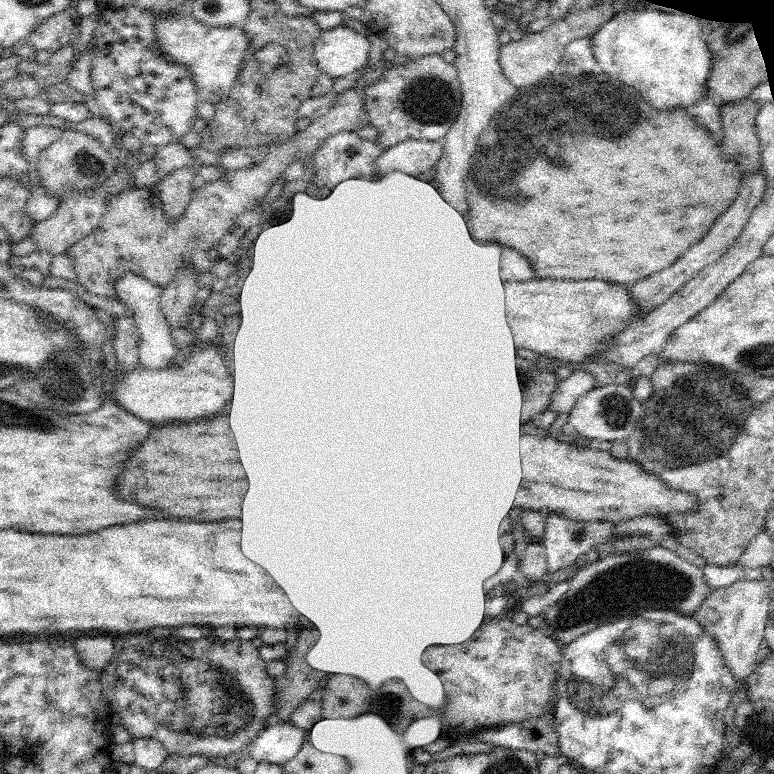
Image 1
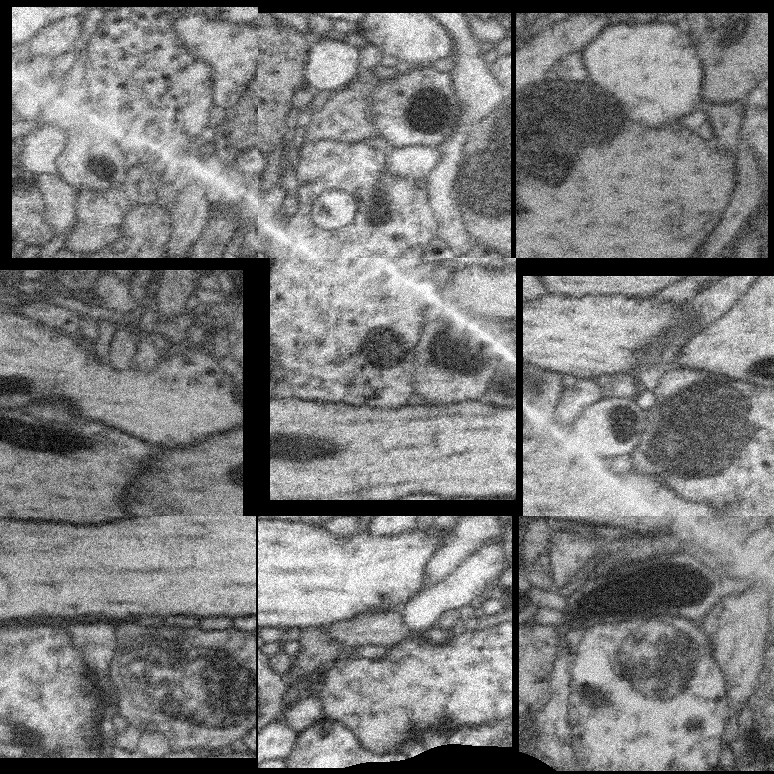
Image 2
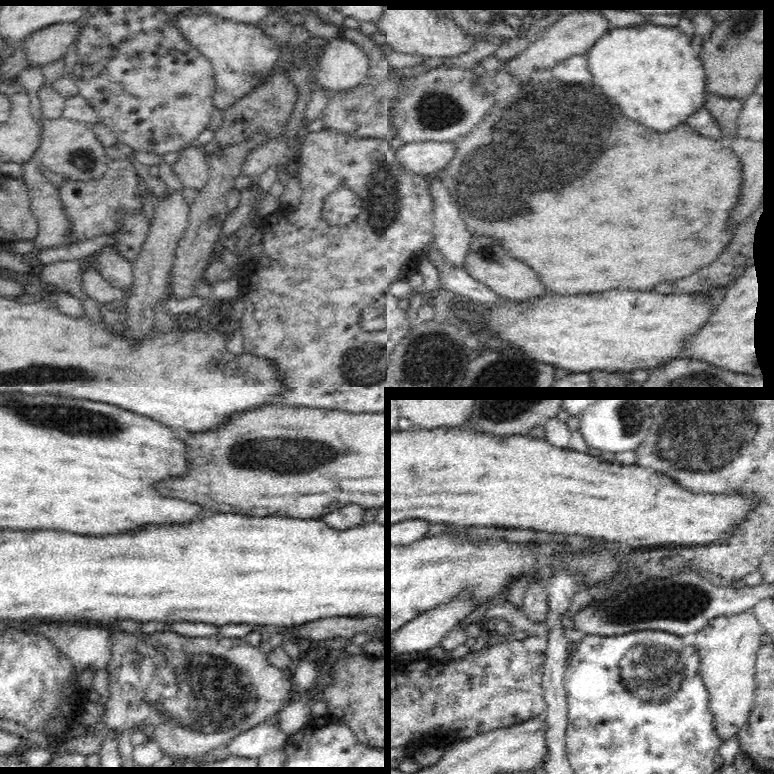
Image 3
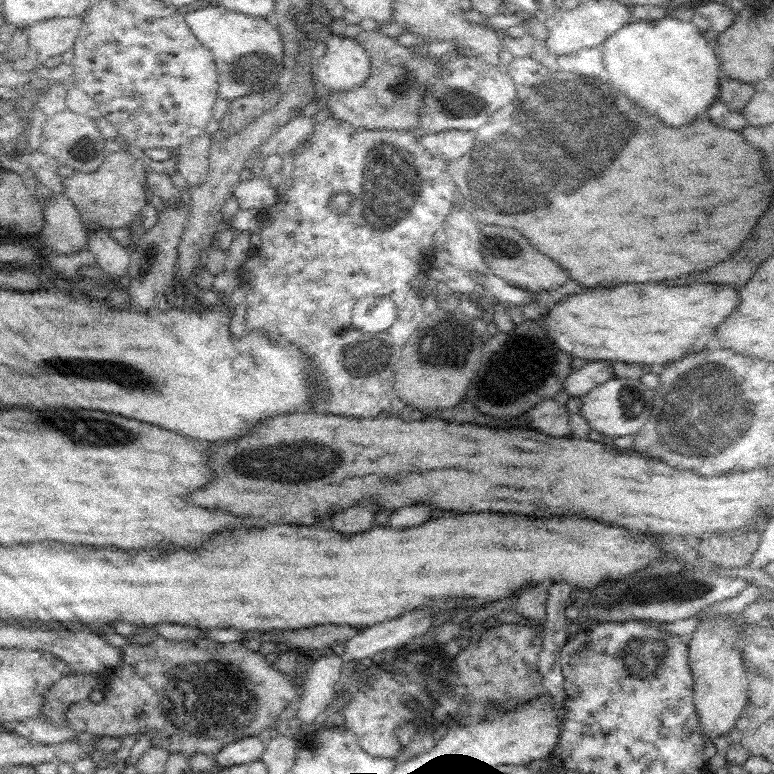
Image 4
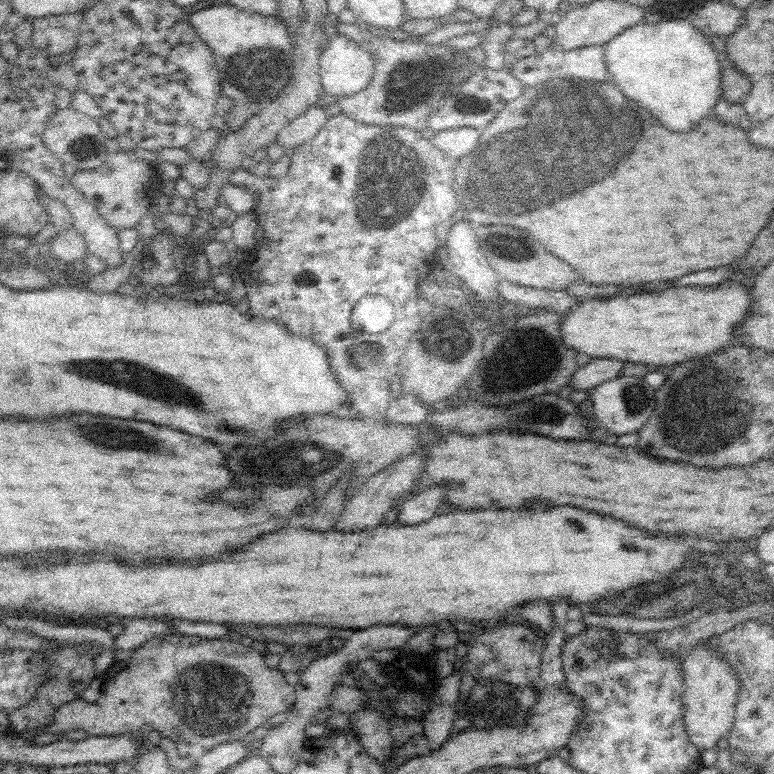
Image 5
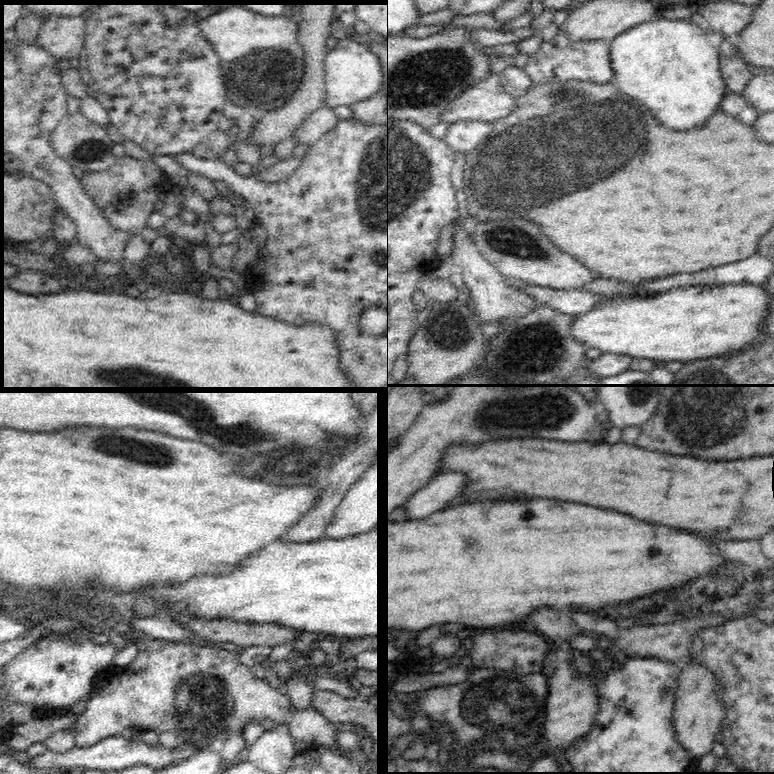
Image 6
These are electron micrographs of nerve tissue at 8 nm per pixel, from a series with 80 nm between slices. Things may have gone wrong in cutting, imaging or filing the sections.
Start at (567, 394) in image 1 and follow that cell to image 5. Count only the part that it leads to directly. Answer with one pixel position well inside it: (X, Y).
(587, 378)

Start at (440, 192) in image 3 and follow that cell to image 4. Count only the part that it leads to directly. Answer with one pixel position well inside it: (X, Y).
(464, 233)

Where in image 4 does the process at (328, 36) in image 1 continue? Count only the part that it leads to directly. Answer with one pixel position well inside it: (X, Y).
(345, 65)

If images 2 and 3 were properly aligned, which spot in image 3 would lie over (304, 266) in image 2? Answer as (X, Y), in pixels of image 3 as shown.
(287, 286)

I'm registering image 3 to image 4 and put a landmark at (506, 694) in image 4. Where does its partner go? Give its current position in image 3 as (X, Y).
(509, 707)

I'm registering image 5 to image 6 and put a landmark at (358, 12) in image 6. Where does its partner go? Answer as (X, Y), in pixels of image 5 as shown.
(354, 7)

